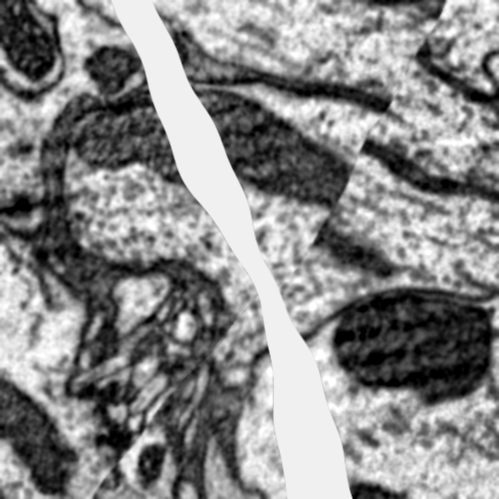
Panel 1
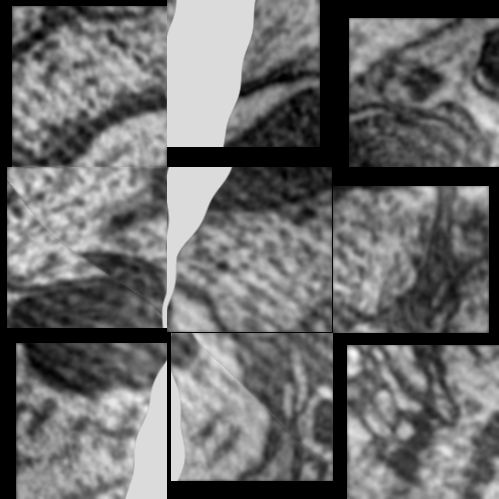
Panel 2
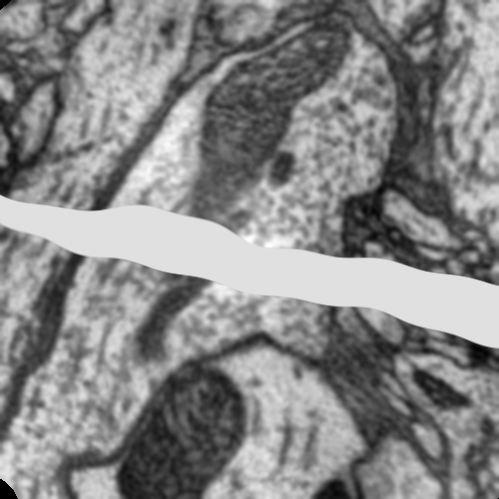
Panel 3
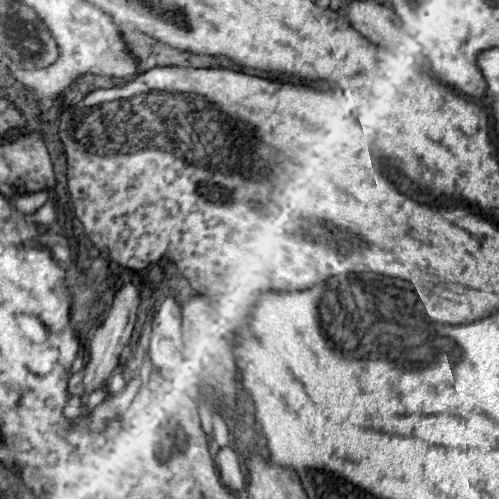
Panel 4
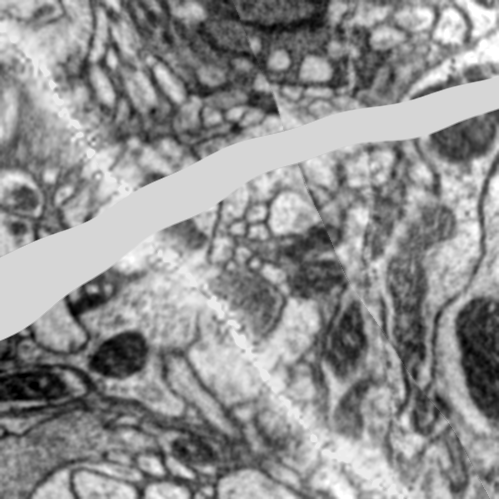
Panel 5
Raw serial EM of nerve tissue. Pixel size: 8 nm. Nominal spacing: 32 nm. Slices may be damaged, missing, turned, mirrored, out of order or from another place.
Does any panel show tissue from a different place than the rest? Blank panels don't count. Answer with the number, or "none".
5

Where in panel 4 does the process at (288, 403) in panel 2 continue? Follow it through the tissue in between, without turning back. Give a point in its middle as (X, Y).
(219, 424)

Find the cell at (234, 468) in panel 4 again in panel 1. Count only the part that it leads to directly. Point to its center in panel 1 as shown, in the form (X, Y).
(188, 496)

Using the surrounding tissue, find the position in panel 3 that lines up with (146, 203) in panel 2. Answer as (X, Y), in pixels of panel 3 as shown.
(162, 299)

